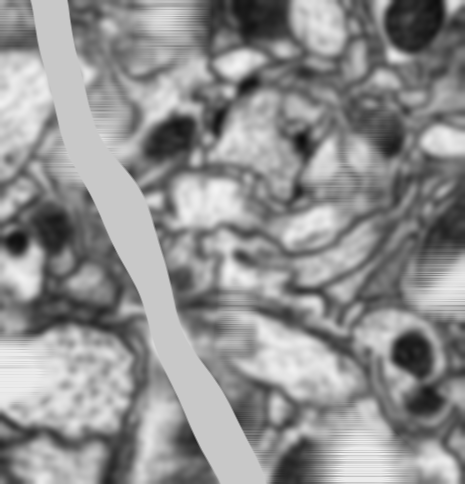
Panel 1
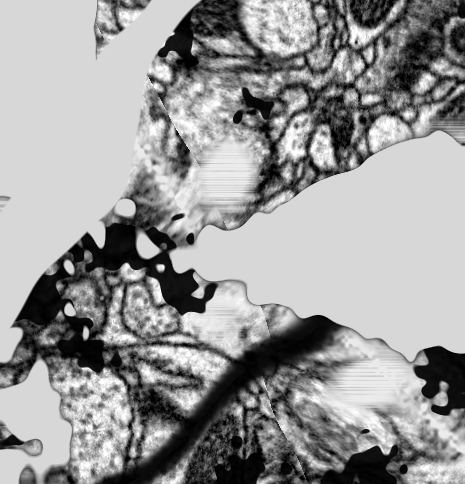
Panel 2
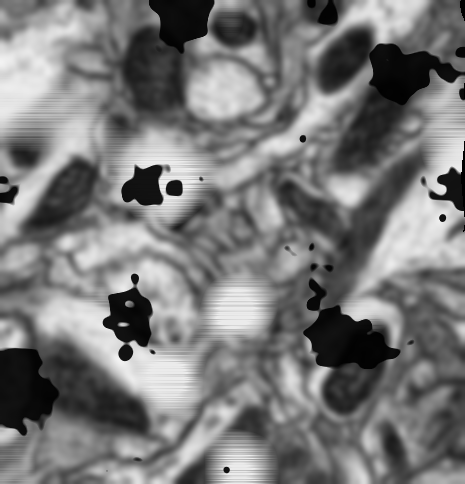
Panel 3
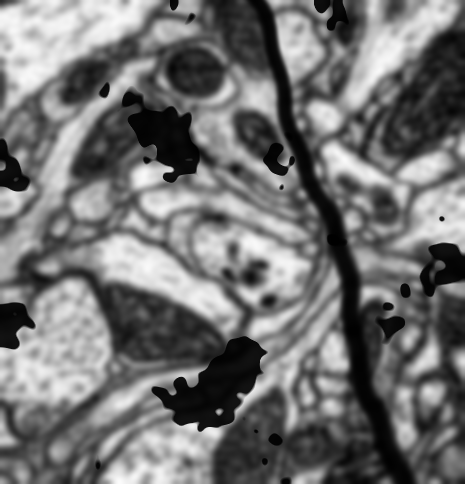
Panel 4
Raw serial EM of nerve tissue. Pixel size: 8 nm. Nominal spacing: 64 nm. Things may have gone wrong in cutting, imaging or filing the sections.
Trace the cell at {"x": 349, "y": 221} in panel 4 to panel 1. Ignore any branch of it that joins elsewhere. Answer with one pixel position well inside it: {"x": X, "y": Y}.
{"x": 311, "y": 271}

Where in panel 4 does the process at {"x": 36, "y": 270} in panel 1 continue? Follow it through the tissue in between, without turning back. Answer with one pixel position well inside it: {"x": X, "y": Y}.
{"x": 4, "y": 201}

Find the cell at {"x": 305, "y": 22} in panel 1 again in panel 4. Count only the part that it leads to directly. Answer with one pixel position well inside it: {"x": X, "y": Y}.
{"x": 286, "y": 52}

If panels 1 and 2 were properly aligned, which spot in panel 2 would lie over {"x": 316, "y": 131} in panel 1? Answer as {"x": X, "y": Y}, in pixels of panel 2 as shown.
{"x": 280, "y": 121}

